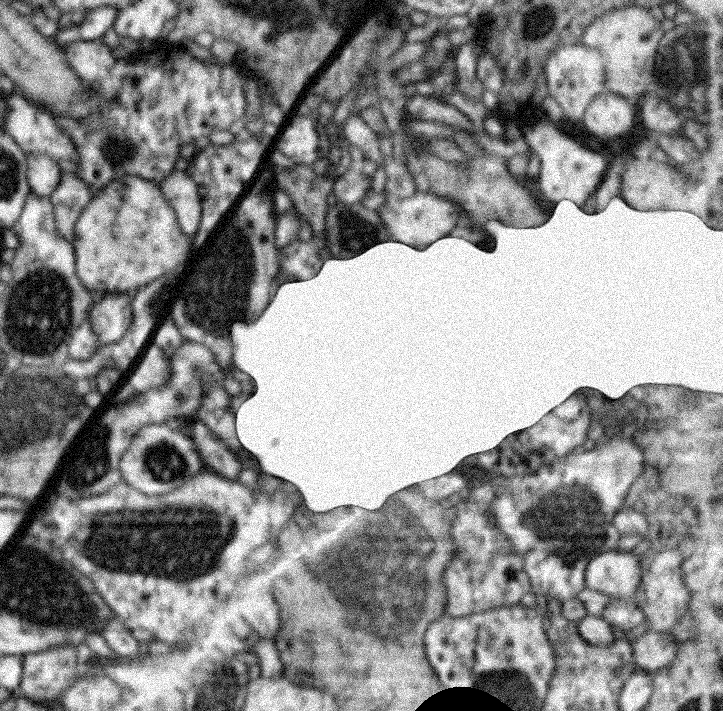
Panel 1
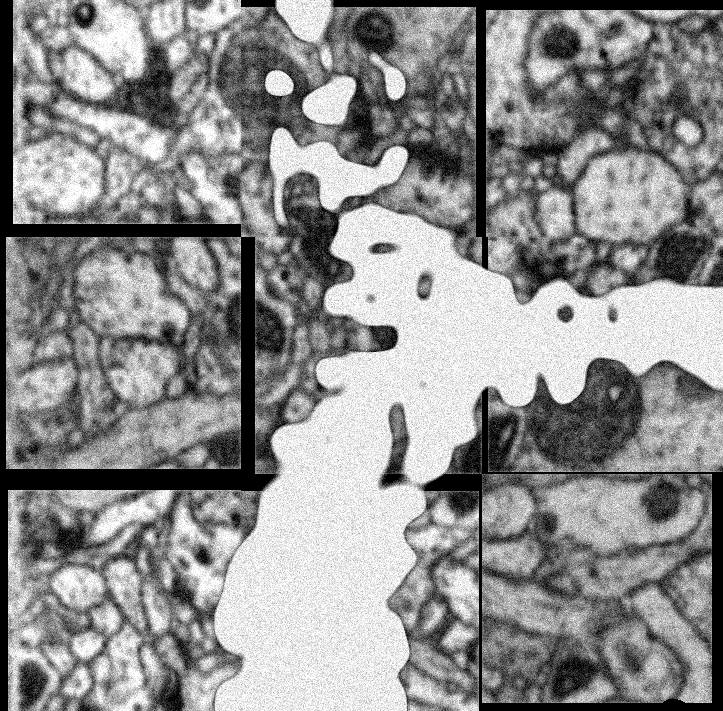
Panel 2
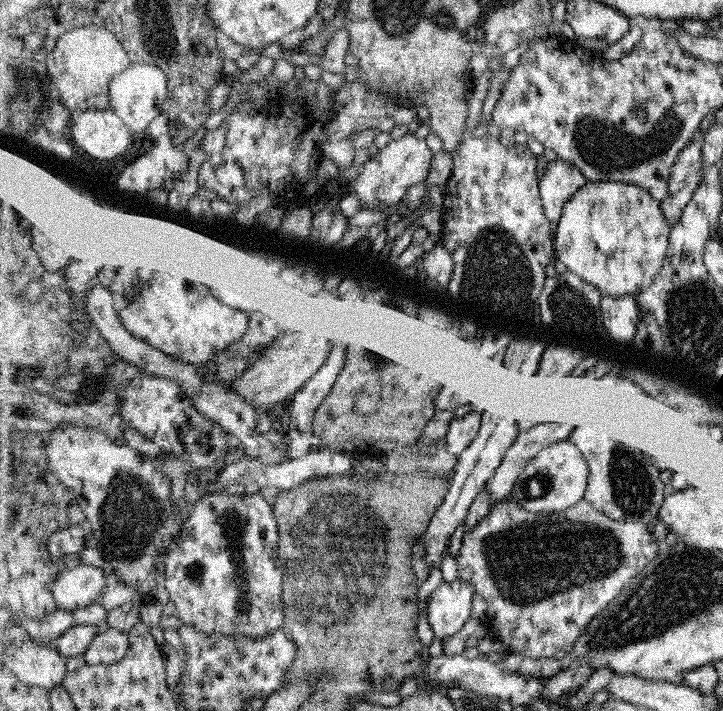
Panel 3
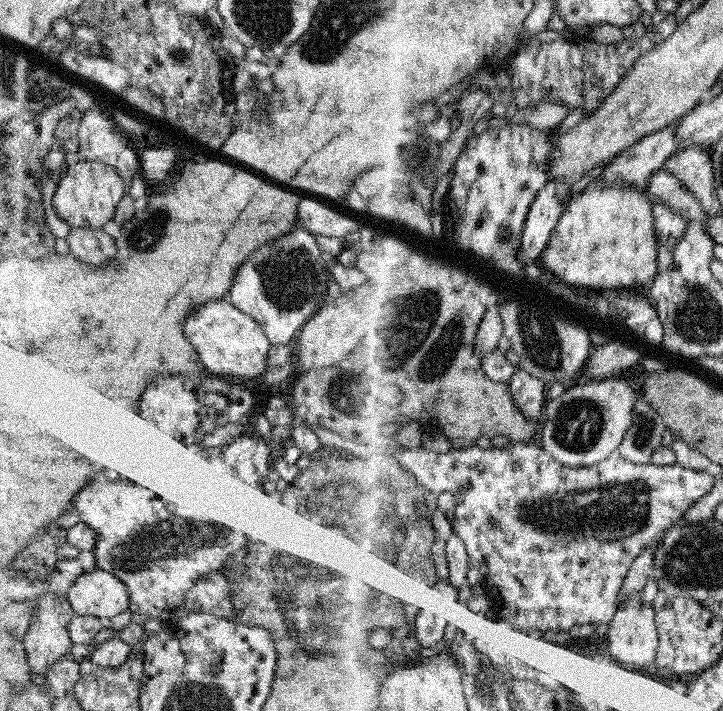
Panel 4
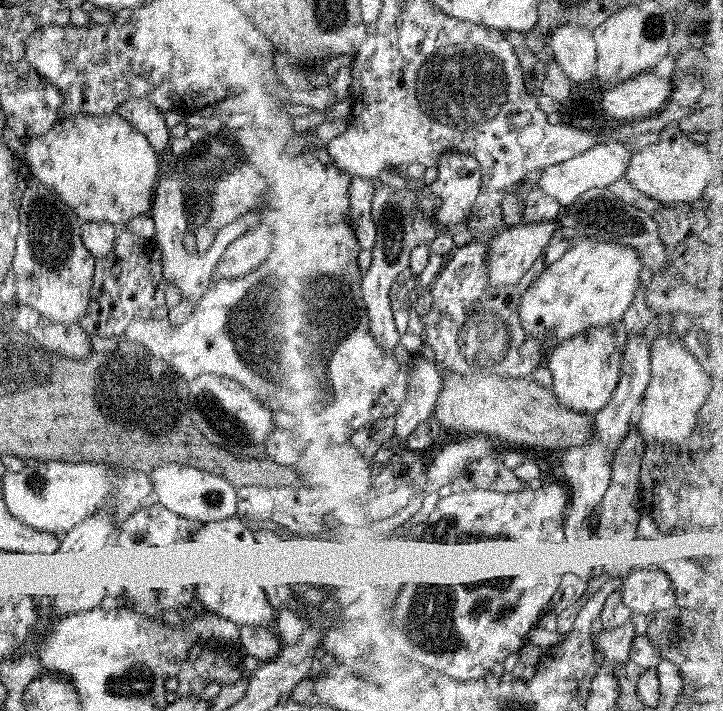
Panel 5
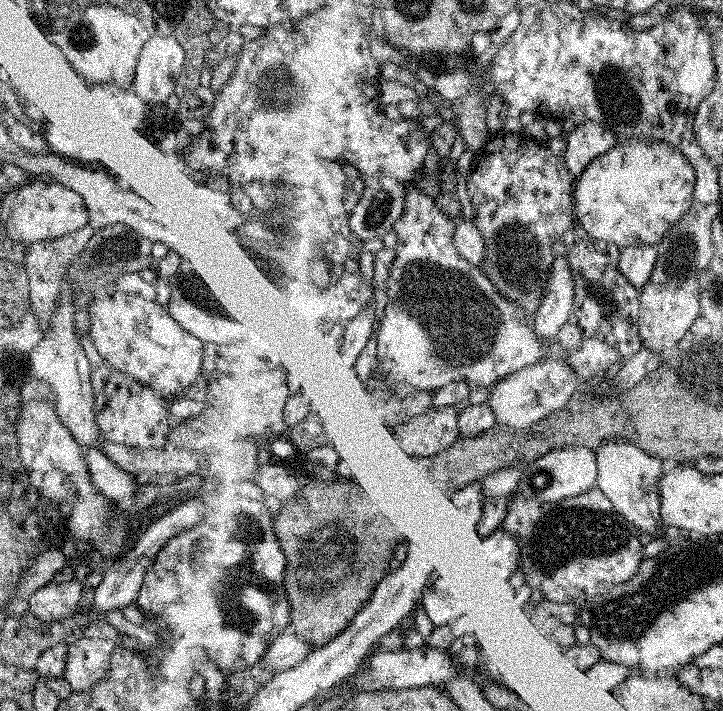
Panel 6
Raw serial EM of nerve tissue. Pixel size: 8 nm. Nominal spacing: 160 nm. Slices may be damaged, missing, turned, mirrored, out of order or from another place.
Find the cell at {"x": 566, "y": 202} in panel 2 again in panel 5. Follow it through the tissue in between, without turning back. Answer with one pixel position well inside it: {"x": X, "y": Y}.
{"x": 190, "y": 274}

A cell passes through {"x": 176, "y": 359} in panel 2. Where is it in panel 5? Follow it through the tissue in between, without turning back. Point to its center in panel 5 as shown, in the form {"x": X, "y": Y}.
{"x": 582, "y": 375}

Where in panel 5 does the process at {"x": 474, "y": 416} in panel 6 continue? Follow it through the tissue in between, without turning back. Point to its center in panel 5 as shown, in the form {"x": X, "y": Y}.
{"x": 280, "y": 445}

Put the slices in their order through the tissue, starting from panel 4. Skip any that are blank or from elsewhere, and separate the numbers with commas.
4, 1, 3, 6, 5, 2

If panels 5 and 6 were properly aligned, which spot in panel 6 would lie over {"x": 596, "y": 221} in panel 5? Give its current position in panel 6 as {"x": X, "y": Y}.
{"x": 113, "y": 264}

